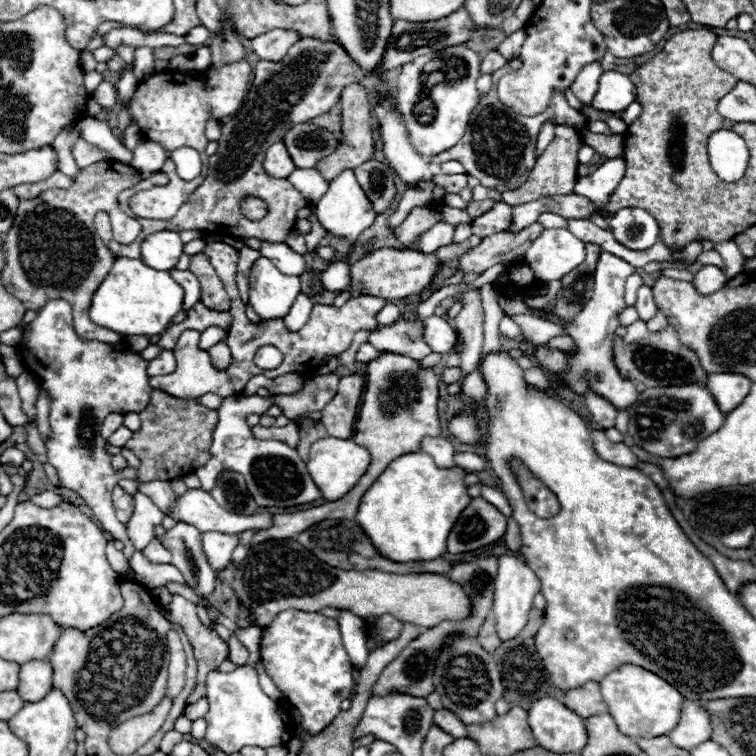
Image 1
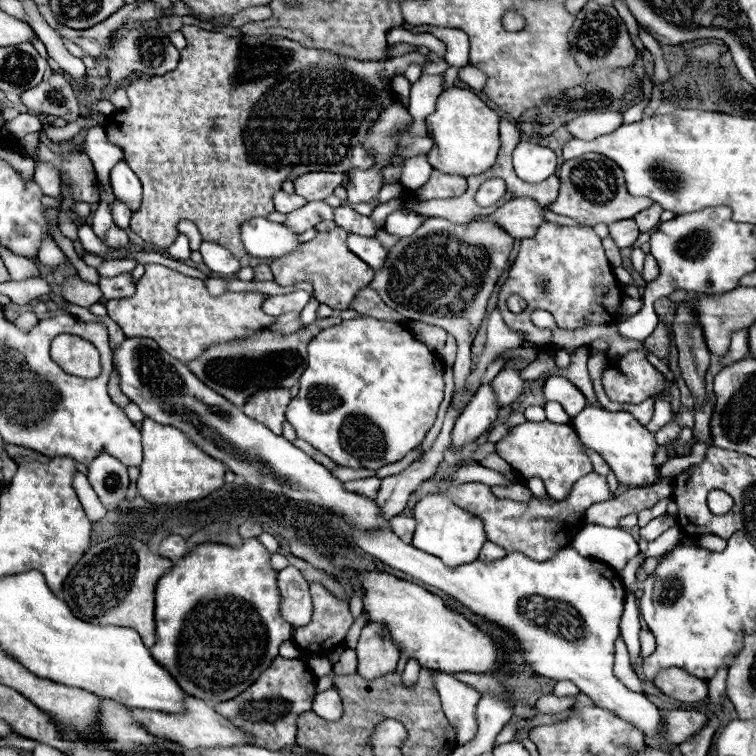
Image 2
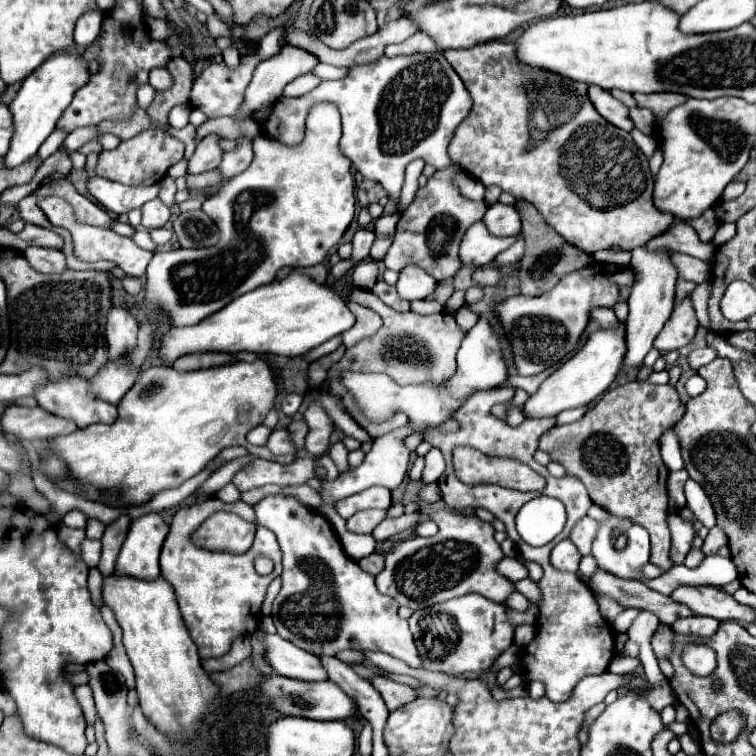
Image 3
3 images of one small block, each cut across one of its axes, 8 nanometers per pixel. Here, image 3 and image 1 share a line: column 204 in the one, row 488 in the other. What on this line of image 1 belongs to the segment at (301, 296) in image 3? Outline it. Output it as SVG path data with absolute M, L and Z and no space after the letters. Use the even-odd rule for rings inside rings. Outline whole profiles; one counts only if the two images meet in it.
M328 436L312 444L306 468L312 480L316 482L316 486L320 488L322 496L332 502L332 500L340 500L346 492L350 492L358 484L358 480L368 470L368 464L370 464L370 452L364 446L352 440L340 440L340 438Z

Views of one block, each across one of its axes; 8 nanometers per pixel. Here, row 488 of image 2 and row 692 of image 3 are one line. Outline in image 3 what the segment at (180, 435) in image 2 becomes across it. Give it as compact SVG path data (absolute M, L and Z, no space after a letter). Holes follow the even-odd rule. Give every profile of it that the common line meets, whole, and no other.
M110 574L104 576L102 584L102 600L114 612L116 622L124 632L126 654L132 662L136 674L136 692L140 698L140 706L146 718L164 734L174 738L192 738L200 720L212 712L212 700L218 696L218 686L210 680L210 676L200 666L200 656L196 644L192 642L188 628L180 616L174 588L168 580L158 576L156 580L138 580L128 576Z

